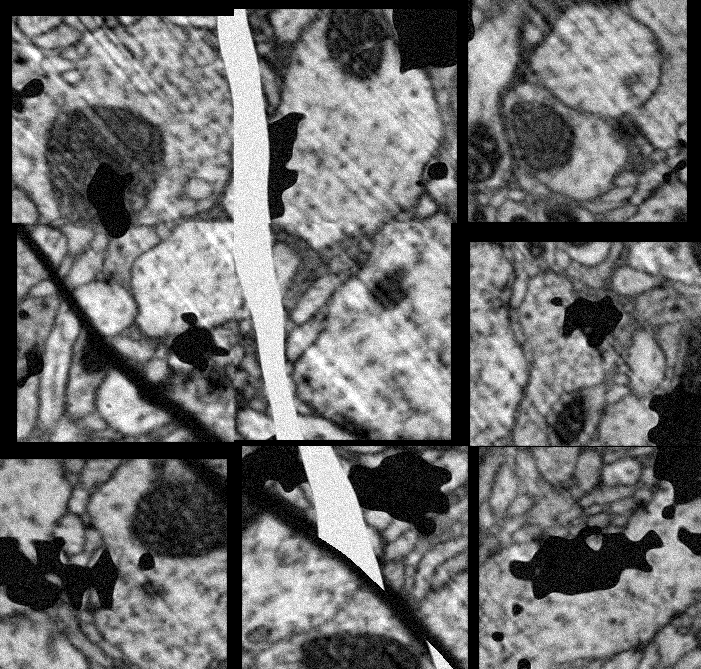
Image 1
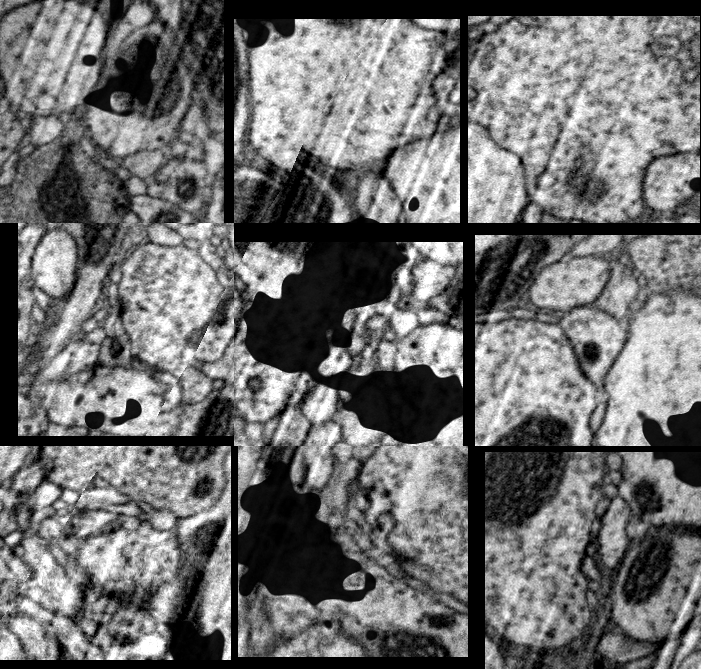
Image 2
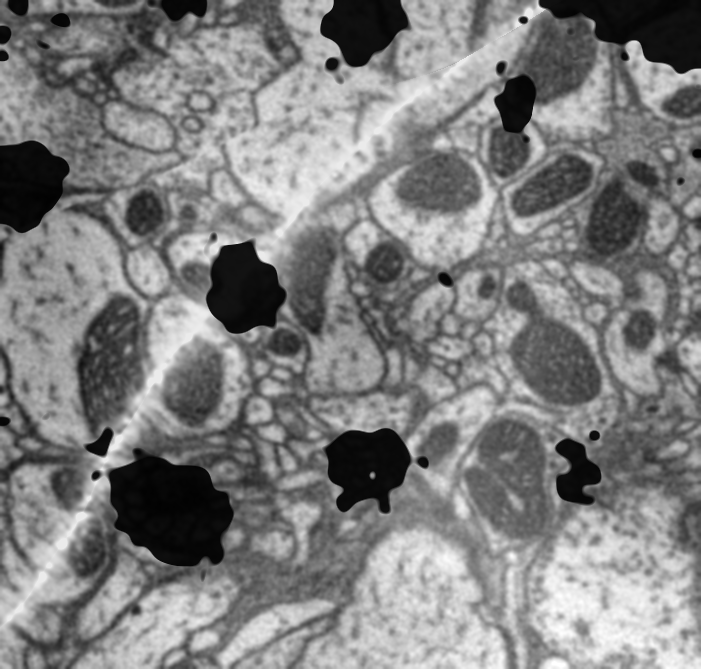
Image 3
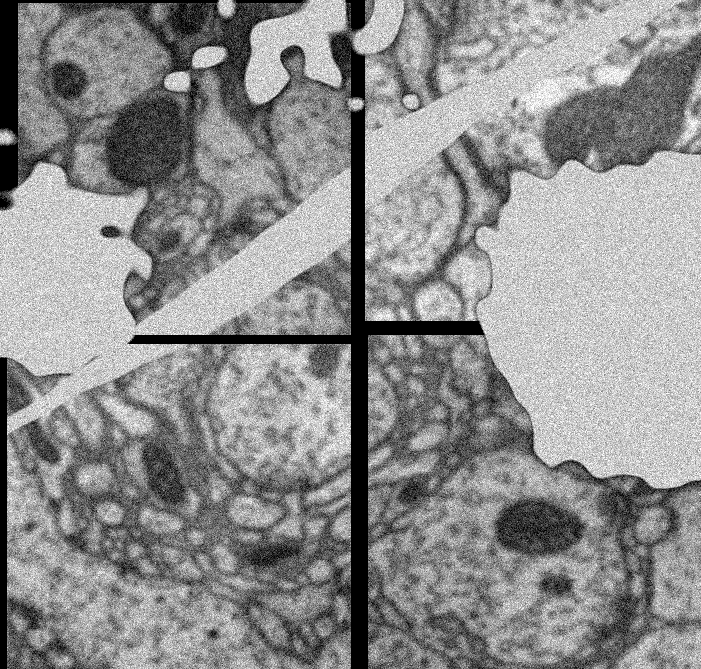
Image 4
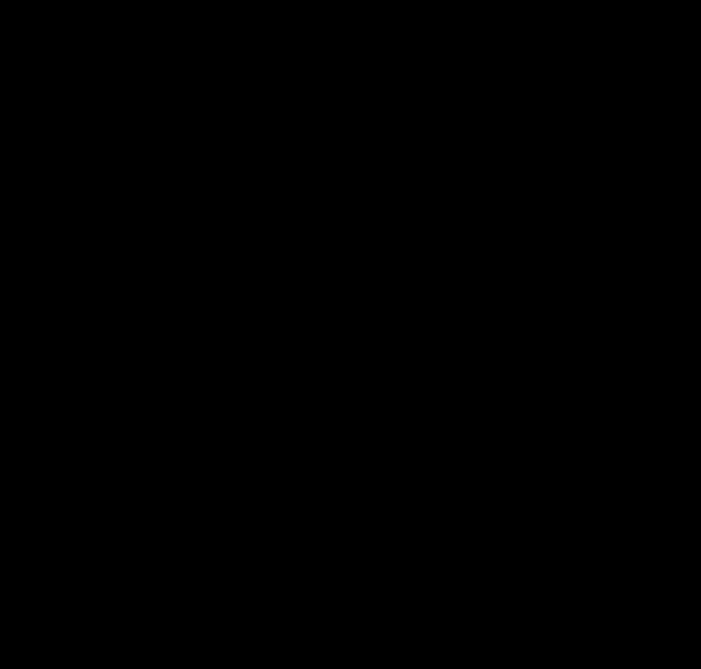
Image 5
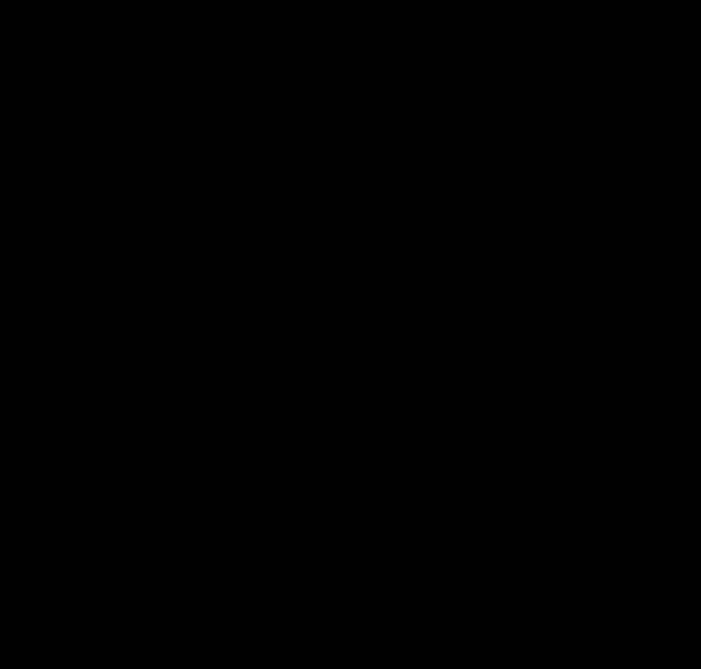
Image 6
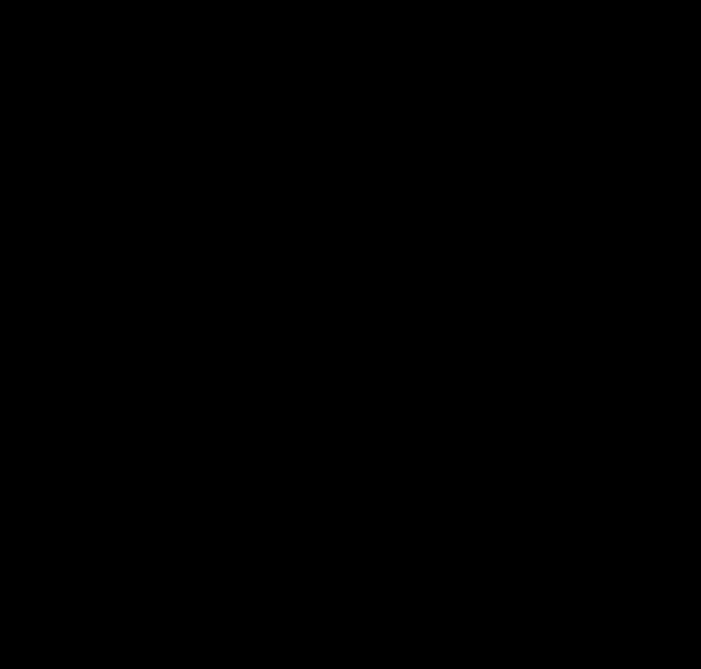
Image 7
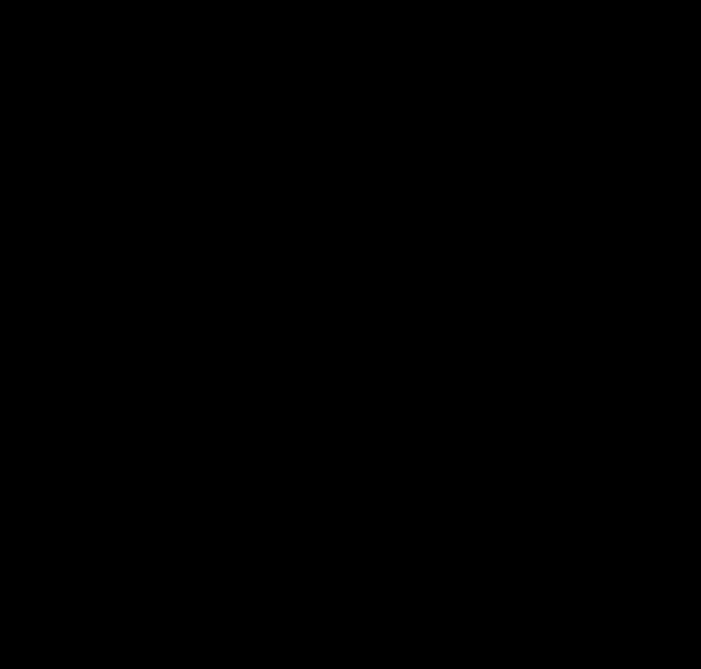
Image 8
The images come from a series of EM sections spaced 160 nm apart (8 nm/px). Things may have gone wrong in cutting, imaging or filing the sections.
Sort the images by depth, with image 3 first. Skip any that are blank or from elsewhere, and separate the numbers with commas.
3, 2, 1, 4

